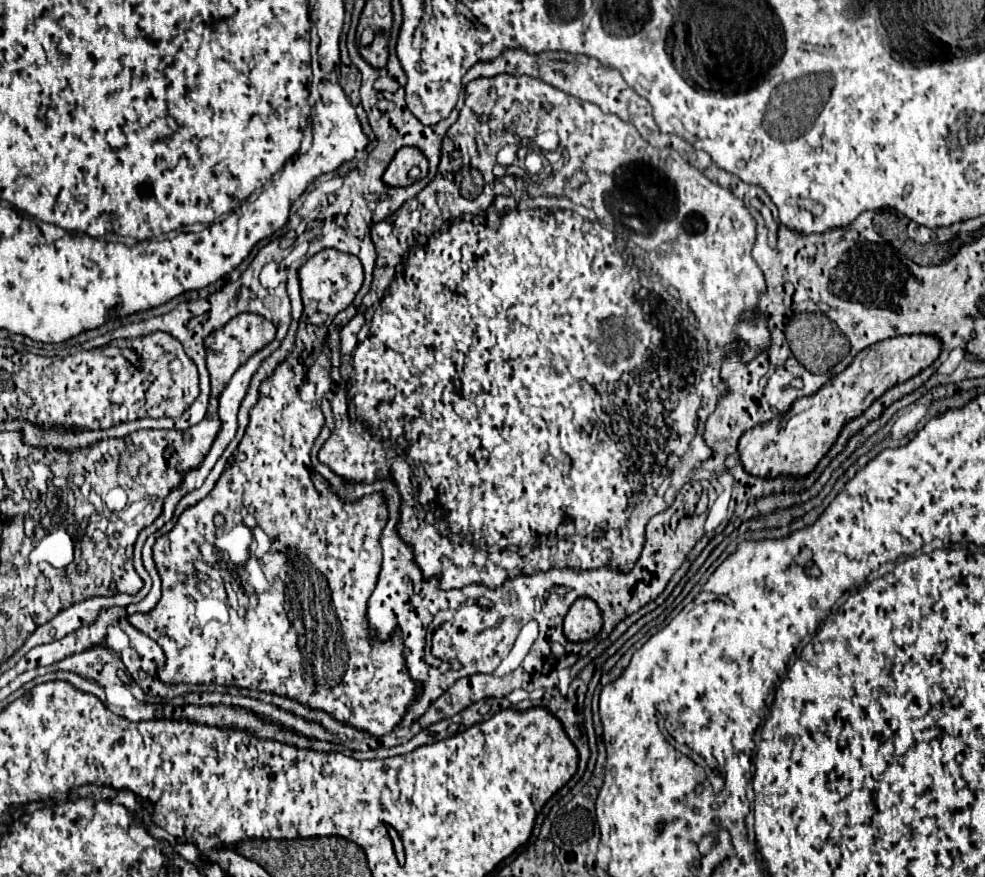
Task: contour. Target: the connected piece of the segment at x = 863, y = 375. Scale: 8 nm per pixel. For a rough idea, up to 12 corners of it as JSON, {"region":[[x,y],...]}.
{"region":[[930,334],[856,354],[742,434],[746,472],[806,476],[846,422],[940,354]]}

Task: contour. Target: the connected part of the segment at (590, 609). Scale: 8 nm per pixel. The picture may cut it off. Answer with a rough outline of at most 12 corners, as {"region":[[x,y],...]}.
{"region":[[578,598],[564,618],[572,642],[600,632],[602,614],[592,598]]}

